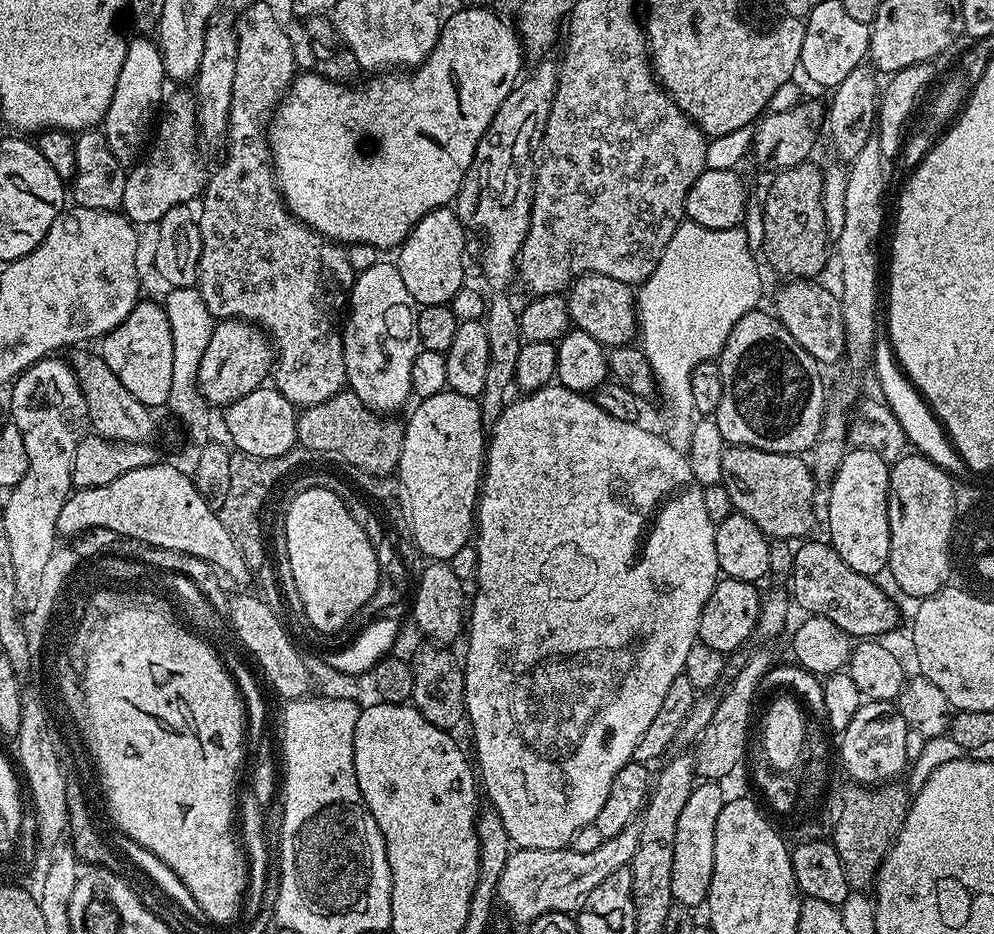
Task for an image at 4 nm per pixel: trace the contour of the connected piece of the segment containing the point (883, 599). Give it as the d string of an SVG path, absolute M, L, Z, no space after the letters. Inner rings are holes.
M805 539L792 556L790 596L795 607L797 604L804 614L830 618L834 626L853 638L880 638L883 632L894 631L900 620L895 602L876 585L875 579L850 570L831 544L816 539Z

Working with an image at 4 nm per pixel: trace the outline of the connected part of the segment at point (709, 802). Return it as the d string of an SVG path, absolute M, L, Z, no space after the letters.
M700 782L692 789L690 798L686 798L686 806L678 818L678 834L674 834L674 870L670 874L670 890L673 901L683 904L685 908L695 909L695 904L703 905L708 898L710 882L714 874L714 830L718 826L718 814L722 814L722 806L726 803L726 795L716 782Z

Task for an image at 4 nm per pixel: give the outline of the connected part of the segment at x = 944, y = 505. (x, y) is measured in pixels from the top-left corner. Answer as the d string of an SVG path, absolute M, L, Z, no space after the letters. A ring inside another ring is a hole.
M905 454L890 464L888 490L890 554L887 571L892 572L893 582L906 595L932 596L949 581L948 547L952 544L952 527L958 519L953 477L925 456Z

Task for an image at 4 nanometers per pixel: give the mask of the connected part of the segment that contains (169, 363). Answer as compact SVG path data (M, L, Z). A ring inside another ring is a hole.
M147 298L141 299L134 306L134 310L126 314L122 323L114 326L114 330L110 330L107 336L103 337L100 346L98 352L103 356L106 366L114 370L118 382L122 382L122 386L126 386L126 390L130 390L130 394L134 394L138 402L145 404L149 410L157 410L156 408L160 407L163 409L167 405L170 398L170 378L174 374L174 338L170 330L170 318L164 313L163 303L156 301L155 304Z

